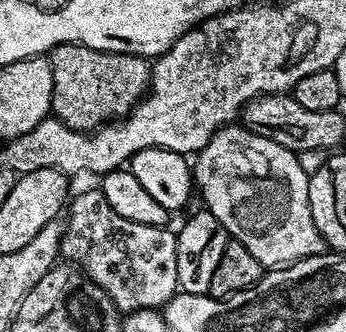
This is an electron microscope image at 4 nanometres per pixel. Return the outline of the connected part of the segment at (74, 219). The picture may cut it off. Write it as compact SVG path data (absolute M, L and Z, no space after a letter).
M98 189L84 191L75 199L76 196L66 211L61 256L86 272L112 298L117 311L155 311L178 294L175 230L126 221L126 217L114 213L110 201Z

